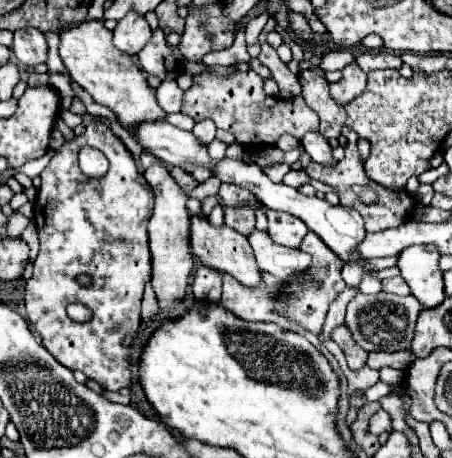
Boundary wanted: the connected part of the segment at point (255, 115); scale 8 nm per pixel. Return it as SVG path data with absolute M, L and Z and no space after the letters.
M204 71L194 75L192 87L184 93L182 113L190 115L194 121L212 119L218 129L230 131L238 143L248 151L254 151L260 145L270 145L280 139L280 135L292 135L302 139L308 131L318 131L316 113L304 103L302 95L296 95L290 101L268 97L262 89L262 77L254 71L234 71L230 75L216 75Z

